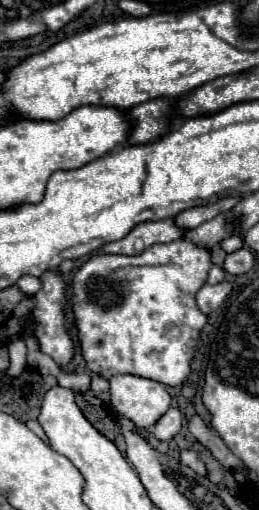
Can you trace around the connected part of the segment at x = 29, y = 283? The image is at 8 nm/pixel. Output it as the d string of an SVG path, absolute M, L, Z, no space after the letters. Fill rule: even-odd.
M22 276L18 282L16 282L18 286L20 286L20 290L22 292L30 292L30 294L36 294L38 290L40 290L40 280L36 278L36 276Z

